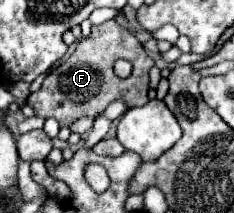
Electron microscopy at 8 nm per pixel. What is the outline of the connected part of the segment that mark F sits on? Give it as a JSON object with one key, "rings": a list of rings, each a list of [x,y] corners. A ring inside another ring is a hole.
{"rings":[[[106,21],[92,27],[88,39],[78,41],[76,51],[60,67],[52,69],[40,91],[32,93],[26,103],[34,109],[38,117],[54,117],[62,127],[70,127],[80,117],[100,115],[112,101],[122,99],[128,107],[142,107],[148,103],[148,71],[154,65],[152,57],[146,53],[142,43],[128,29],[120,27],[116,21]],[[128,59],[134,65],[134,71],[128,79],[114,75],[114,61]]]}

